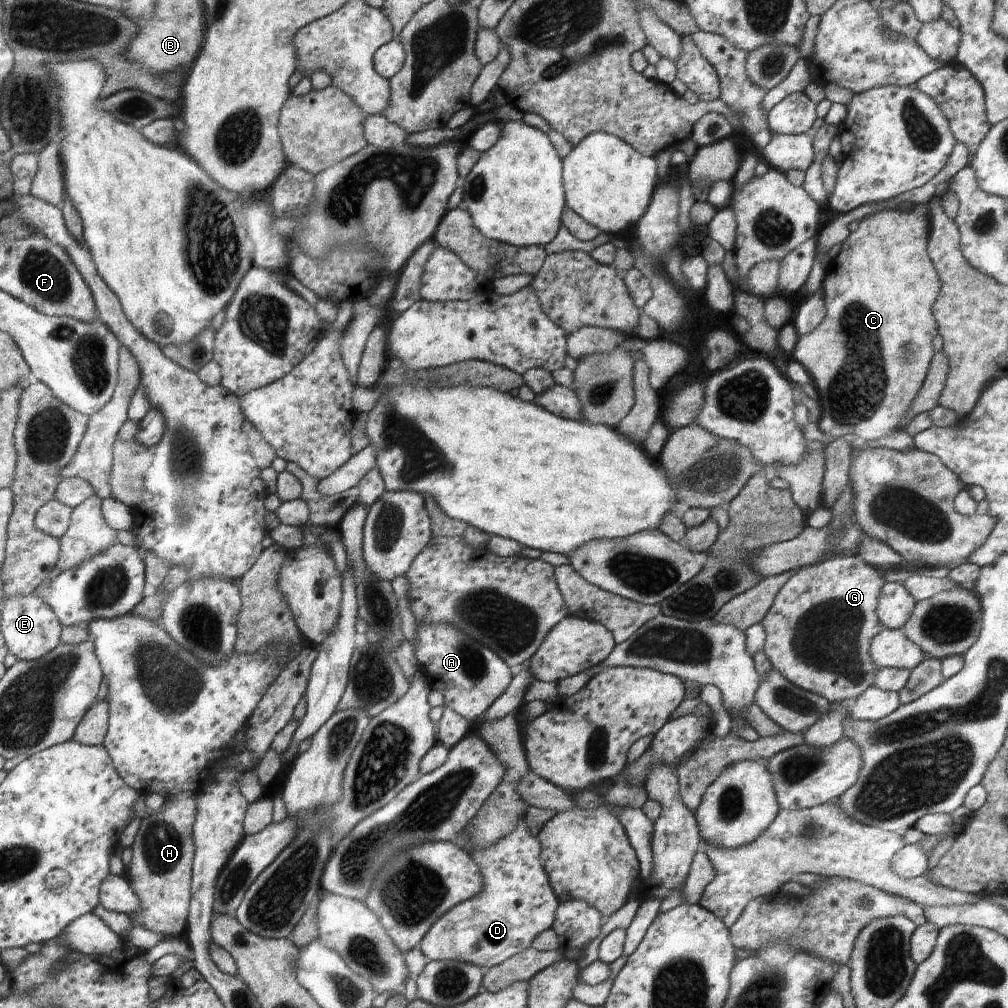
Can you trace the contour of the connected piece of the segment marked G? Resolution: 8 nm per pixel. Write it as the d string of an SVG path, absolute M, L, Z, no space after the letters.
M859 555L836 556L800 569L780 588L769 615L762 620L765 631L764 652L772 669L786 676L792 684L826 698L830 702L854 703L869 687L873 687L878 666L870 656L870 642L882 630L877 614L878 600L885 587L884 575L865 564Z

